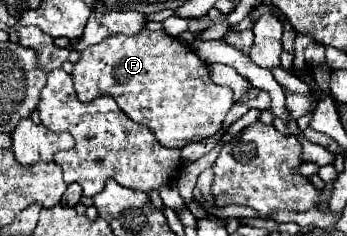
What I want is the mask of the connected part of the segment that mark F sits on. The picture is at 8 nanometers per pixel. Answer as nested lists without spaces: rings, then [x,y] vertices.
[[[141,30],[131,38],[109,36],[81,52],[71,76],[81,102],[91,102],[103,94],[115,98],[133,122],[147,126],[167,148],[183,148],[215,136],[233,106],[233,90],[213,84],[207,64],[197,52],[165,30]]]

